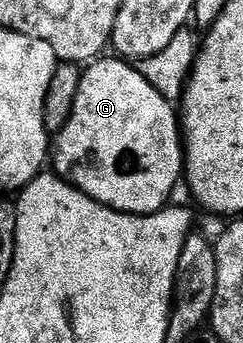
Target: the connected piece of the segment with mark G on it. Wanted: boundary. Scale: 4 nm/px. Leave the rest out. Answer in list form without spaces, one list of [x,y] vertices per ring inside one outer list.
[[[120,57],[98,58],[81,72],[79,93],[75,93],[75,105],[65,127],[56,132],[51,143],[51,167],[60,179],[66,179],[72,187],[78,187],[87,197],[99,201],[104,207],[122,211],[128,215],[150,215],[164,211],[173,190],[183,179],[185,148],[183,128],[174,104],[164,99],[137,71],[132,62]]]

